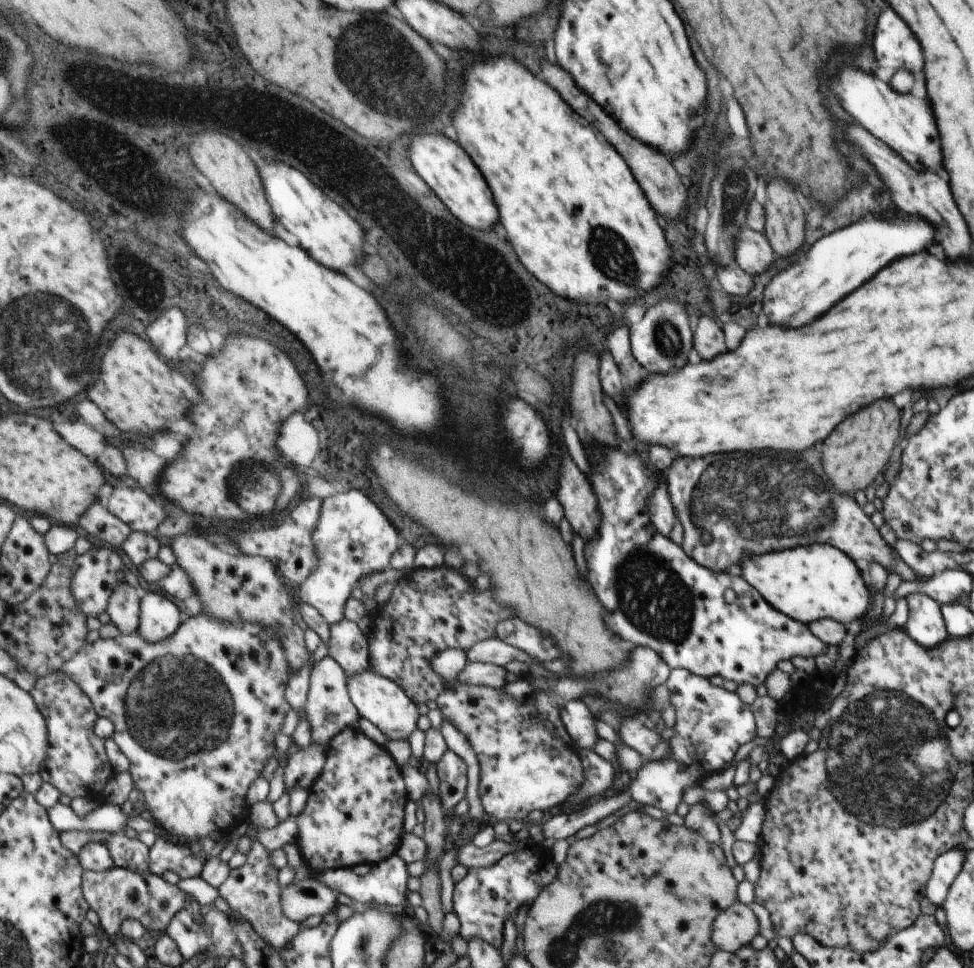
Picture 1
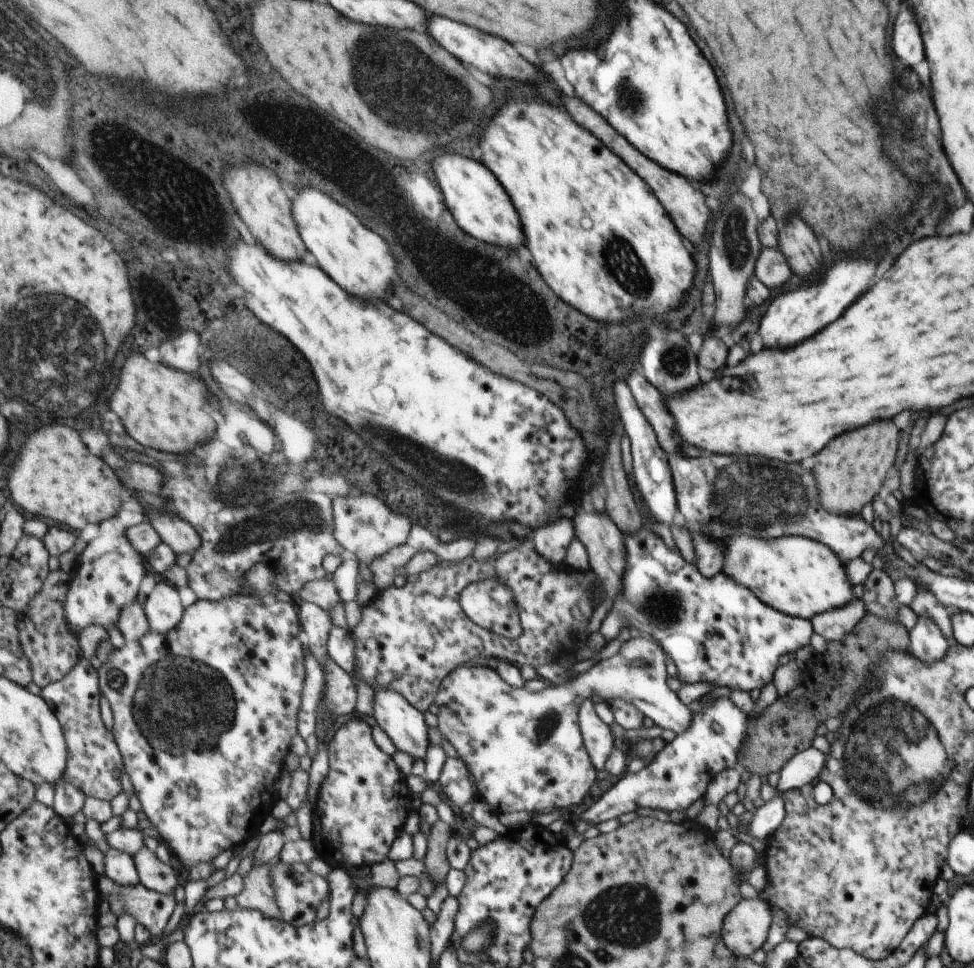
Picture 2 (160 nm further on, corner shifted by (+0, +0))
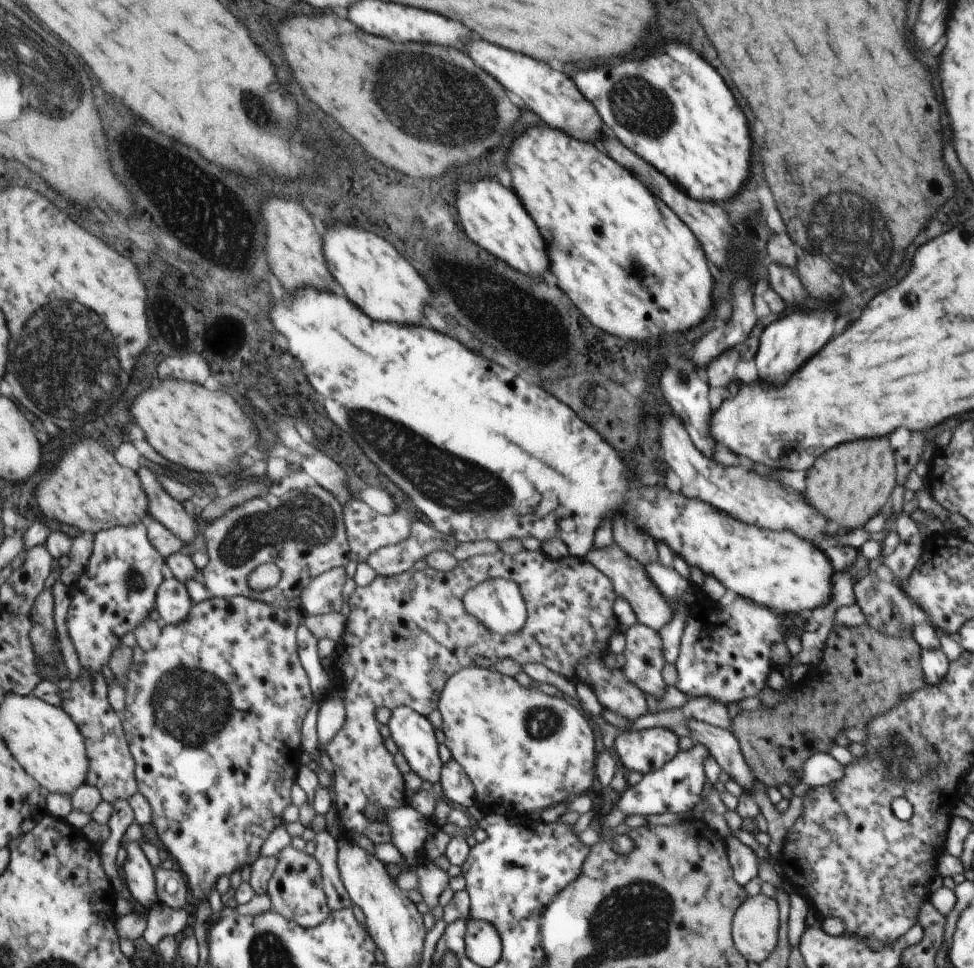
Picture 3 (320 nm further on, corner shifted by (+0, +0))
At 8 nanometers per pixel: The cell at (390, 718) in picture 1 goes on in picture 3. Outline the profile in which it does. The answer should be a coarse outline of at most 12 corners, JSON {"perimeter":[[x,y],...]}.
{"perimeter":[[410,708],[386,725],[410,770],[431,785],[442,766],[431,724]]}

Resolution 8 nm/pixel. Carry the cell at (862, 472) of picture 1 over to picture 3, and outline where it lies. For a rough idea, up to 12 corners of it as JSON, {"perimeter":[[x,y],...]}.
{"perimeter":[[887,438],[831,448],[803,490],[841,531],[863,528],[895,486]]}

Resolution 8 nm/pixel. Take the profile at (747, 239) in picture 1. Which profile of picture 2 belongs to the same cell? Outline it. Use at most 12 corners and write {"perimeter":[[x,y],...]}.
{"perimeter":[[760,246],[754,275],[769,290],[792,272],[777,248]]}

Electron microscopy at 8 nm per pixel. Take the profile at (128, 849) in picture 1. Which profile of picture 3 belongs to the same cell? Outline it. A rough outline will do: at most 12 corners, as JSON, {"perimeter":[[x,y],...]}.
{"perimeter":[[156,869],[161,903],[188,907],[188,880],[182,872]]}

